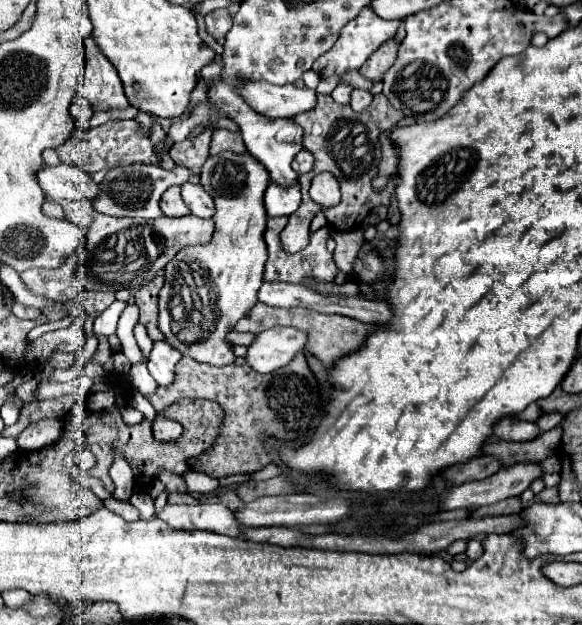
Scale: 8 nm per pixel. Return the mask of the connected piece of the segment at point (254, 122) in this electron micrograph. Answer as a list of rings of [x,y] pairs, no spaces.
[[[219,83],[213,91],[207,93],[209,99],[213,99],[217,103],[217,107],[229,115],[239,127],[241,127],[241,135],[245,141],[247,151],[269,171],[269,179],[281,187],[293,187],[293,183],[297,183],[297,173],[293,171],[291,163],[295,159],[295,155],[303,149],[301,139],[303,139],[303,131],[297,123],[293,123],[291,119],[267,119],[259,113],[255,113],[237,93],[235,89],[237,85],[229,85],[229,83]]]

